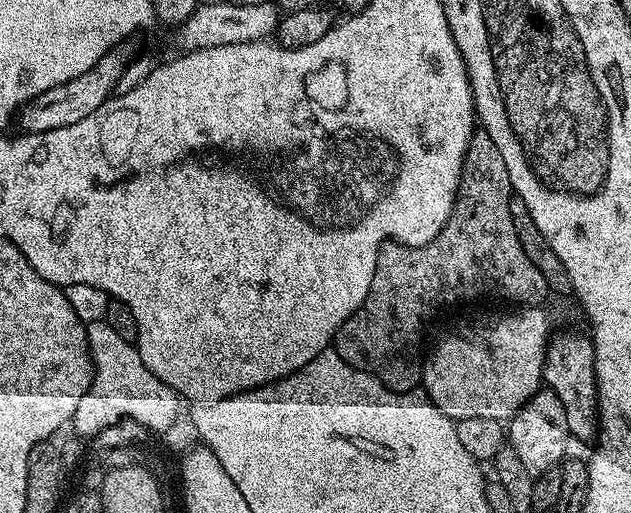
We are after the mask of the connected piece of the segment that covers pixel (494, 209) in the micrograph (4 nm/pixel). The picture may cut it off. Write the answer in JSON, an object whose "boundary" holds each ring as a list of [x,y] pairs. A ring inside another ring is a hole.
{"boundary":[[[481,128],[476,129],[471,136],[471,143],[467,146],[465,152],[465,160],[463,161],[463,180],[459,184],[459,194],[455,197],[455,207],[451,209],[449,220],[444,224],[441,232],[424,246],[407,246],[403,242],[388,240],[379,245],[379,255],[377,256],[377,268],[373,276],[373,284],[369,288],[369,296],[361,304],[361,308],[357,308],[357,312],[353,312],[353,316],[349,316],[349,320],[345,320],[345,324],[341,324],[341,328],[336,332],[333,339],[333,349],[337,356],[341,356],[341,360],[345,360],[345,364],[349,364],[353,368],[357,368],[366,374],[372,374],[381,385],[387,386],[394,390],[397,394],[409,394],[422,383],[423,380],[423,363],[425,361],[425,346],[423,350],[423,329],[438,316],[442,310],[447,310],[450,306],[459,306],[462,302],[479,302],[482,298],[500,298],[503,302],[512,302],[510,305],[515,308],[539,308],[544,305],[543,301],[549,298],[549,291],[545,284],[545,276],[541,276],[541,272],[537,272],[537,268],[533,264],[533,260],[529,260],[529,256],[525,256],[525,252],[521,248],[521,240],[517,240],[517,228],[513,228],[513,220],[509,212],[509,200],[513,196],[511,181],[509,180],[509,168],[505,168],[505,160],[501,156],[501,152],[497,152],[497,144],[493,144],[493,140],[489,140],[487,133]]]}

